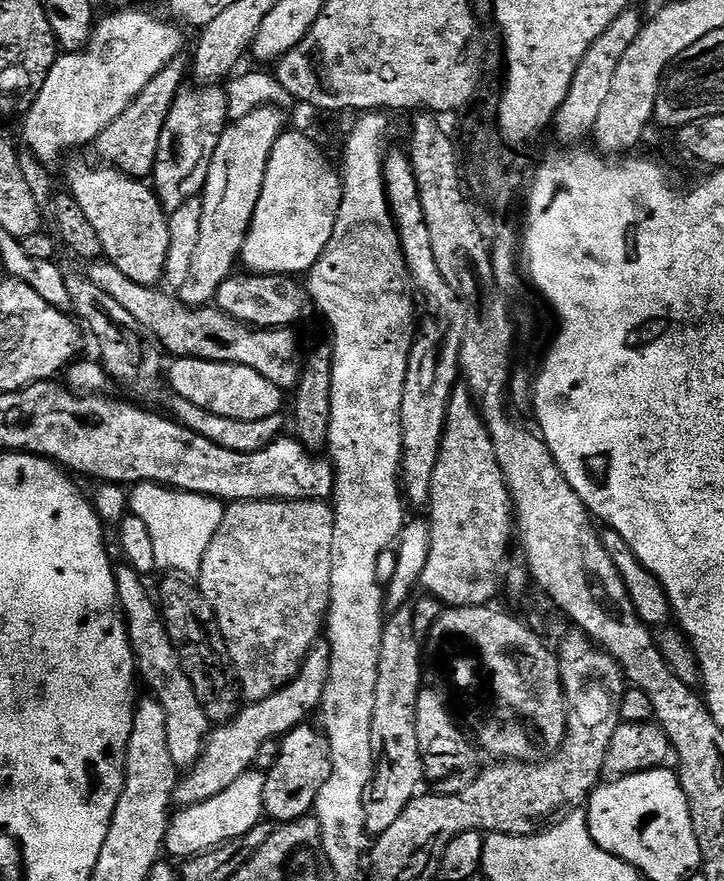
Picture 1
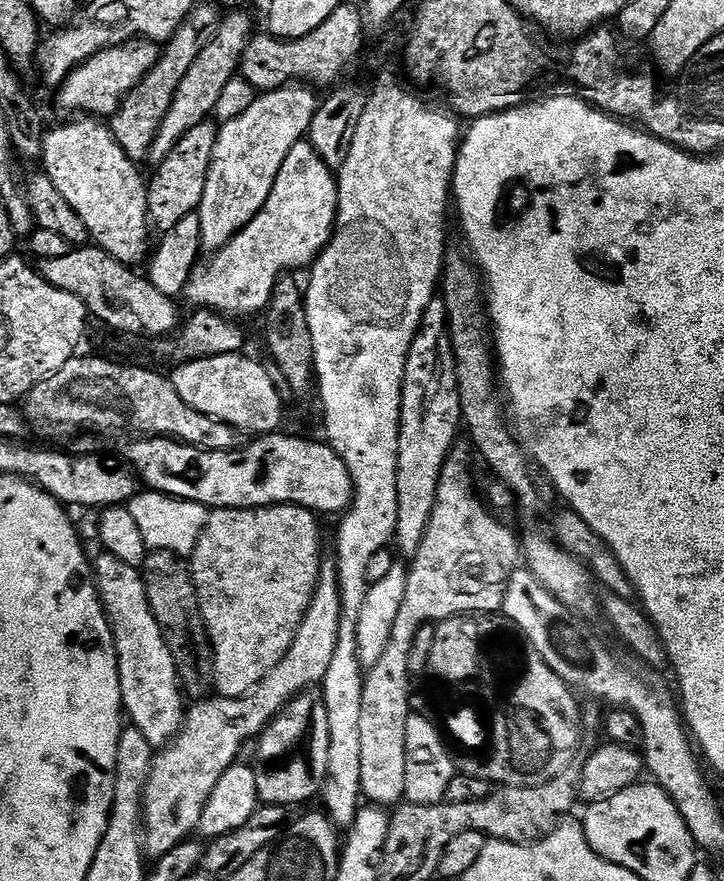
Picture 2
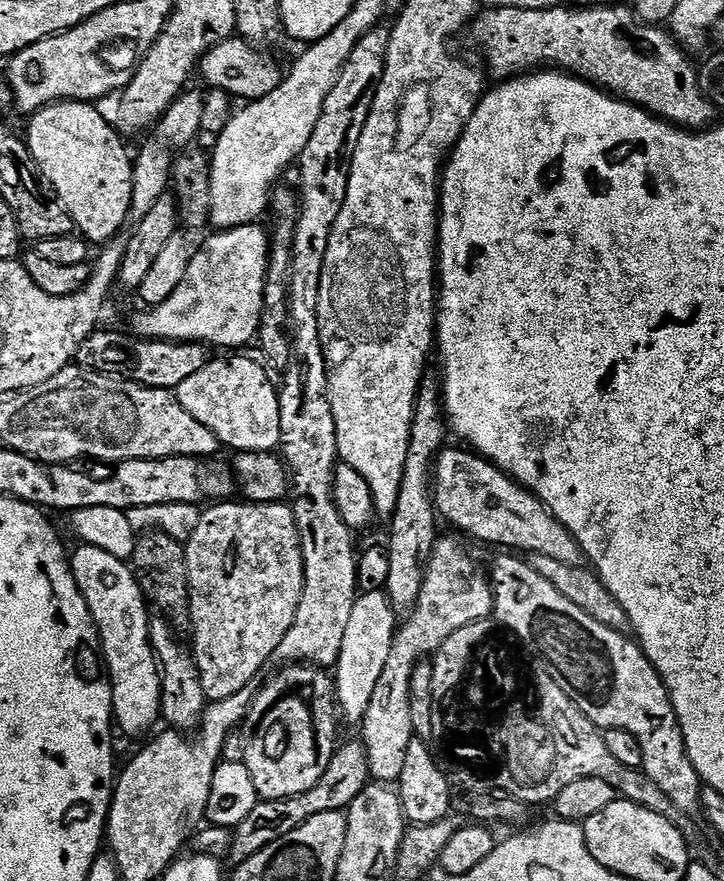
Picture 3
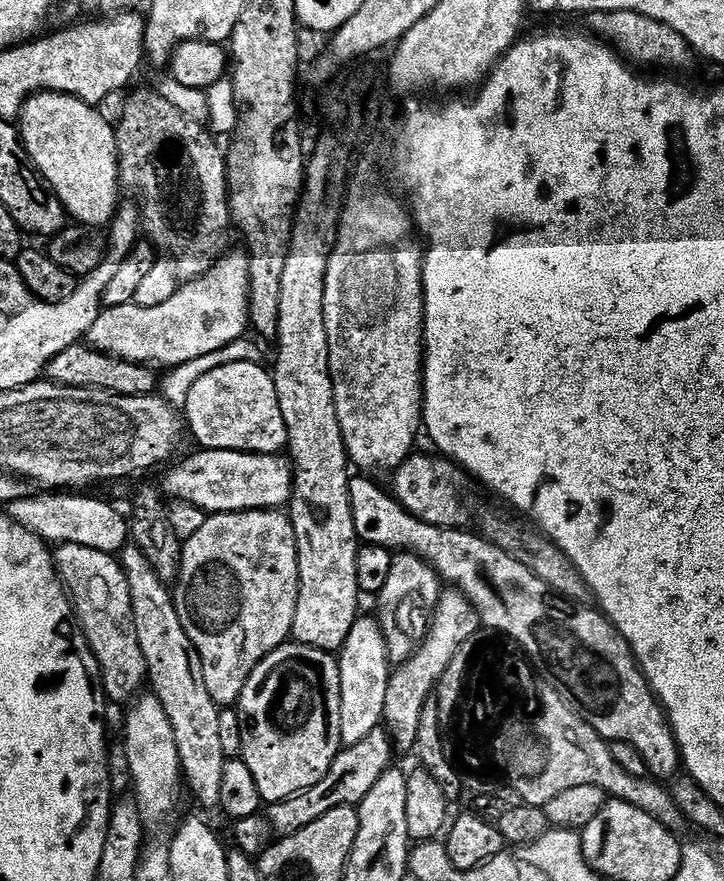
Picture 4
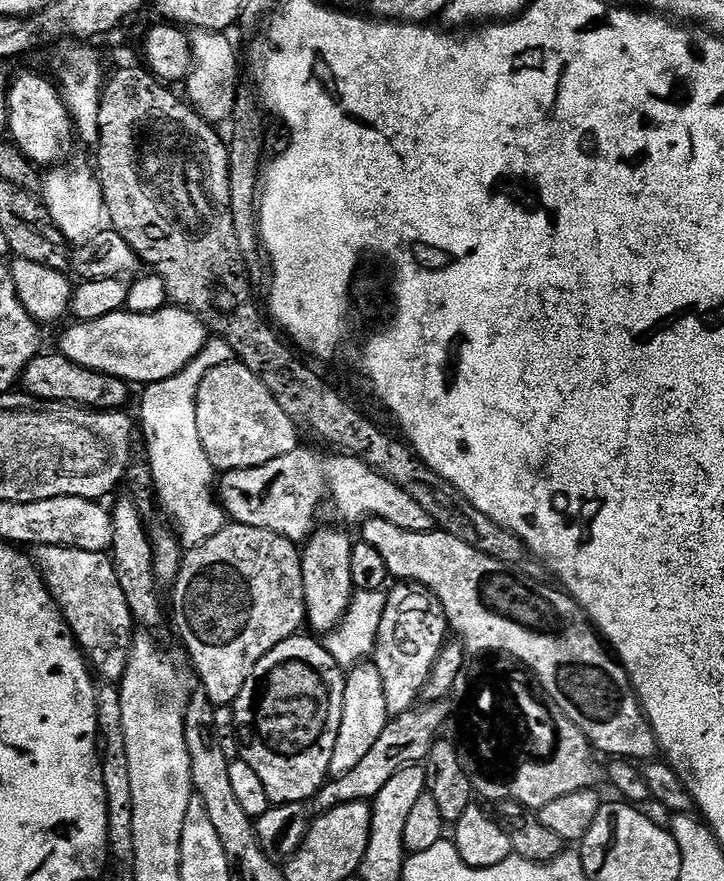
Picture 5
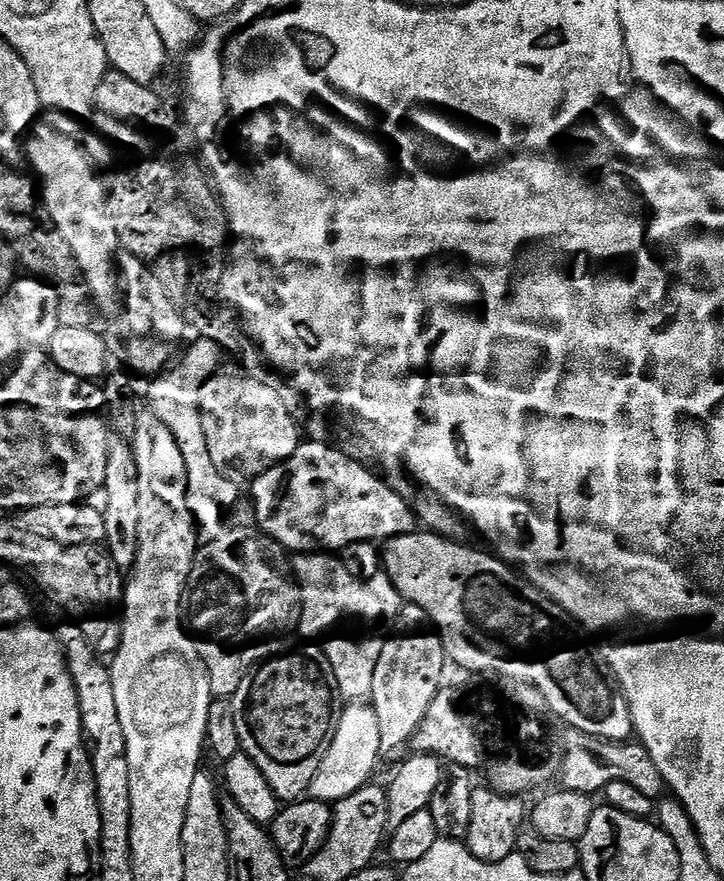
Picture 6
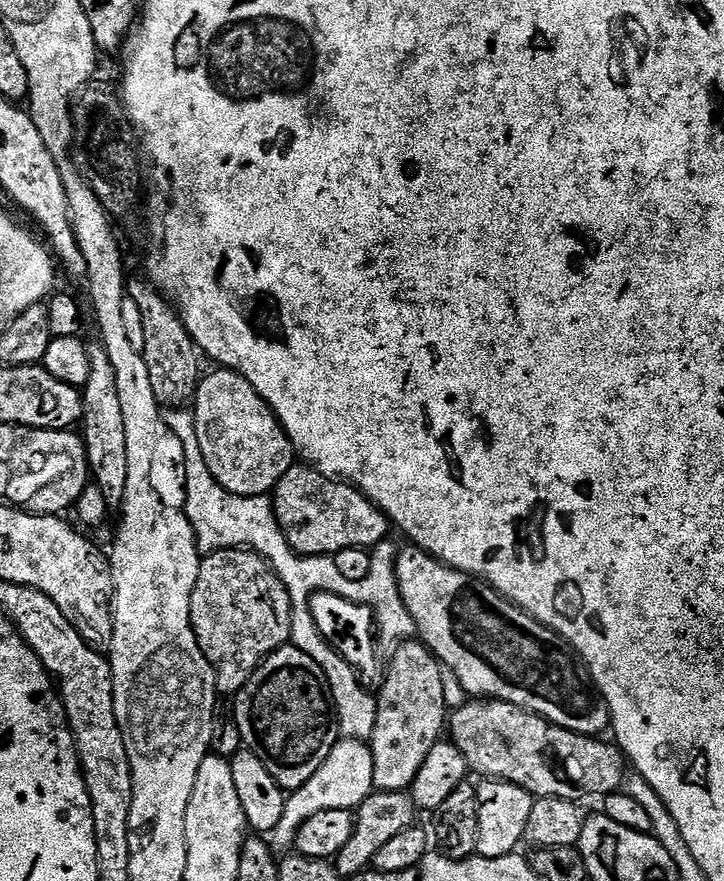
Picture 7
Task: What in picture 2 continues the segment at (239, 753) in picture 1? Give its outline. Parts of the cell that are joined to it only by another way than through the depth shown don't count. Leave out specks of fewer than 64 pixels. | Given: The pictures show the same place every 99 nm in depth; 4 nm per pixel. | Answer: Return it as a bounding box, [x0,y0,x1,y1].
[142,567,342,857]

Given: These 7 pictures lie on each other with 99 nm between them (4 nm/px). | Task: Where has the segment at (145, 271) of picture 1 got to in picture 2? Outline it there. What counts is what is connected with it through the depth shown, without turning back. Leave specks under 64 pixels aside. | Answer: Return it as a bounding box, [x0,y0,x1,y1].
[42,118,149,266]

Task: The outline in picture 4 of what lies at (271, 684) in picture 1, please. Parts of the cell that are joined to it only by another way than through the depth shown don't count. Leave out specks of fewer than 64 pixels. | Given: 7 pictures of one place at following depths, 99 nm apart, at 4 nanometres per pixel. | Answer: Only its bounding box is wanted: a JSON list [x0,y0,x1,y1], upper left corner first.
[174,511,299,705]

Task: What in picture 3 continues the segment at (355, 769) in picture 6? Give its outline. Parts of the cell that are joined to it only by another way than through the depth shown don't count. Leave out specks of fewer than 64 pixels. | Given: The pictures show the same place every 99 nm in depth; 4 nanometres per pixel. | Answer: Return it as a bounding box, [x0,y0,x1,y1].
[334,591,398,726]

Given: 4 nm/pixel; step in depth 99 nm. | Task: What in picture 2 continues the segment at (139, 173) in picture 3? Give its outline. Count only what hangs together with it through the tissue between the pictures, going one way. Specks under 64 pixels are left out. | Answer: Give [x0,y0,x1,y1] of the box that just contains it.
[148,10,253,165]

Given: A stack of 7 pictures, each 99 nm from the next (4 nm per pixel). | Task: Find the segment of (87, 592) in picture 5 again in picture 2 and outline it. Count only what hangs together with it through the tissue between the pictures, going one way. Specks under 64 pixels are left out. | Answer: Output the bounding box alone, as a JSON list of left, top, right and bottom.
[94,554,186,749]

